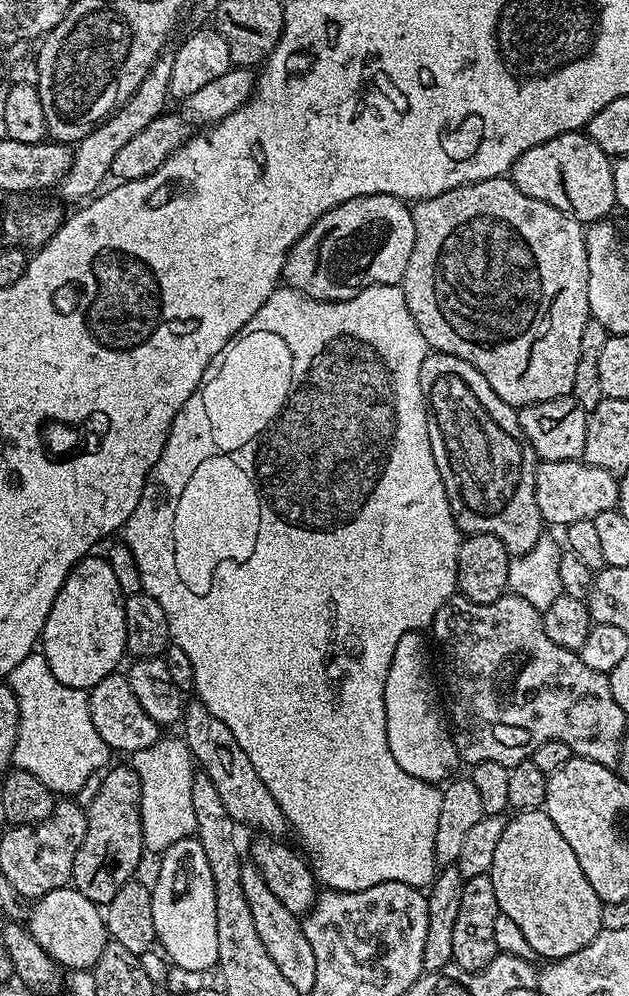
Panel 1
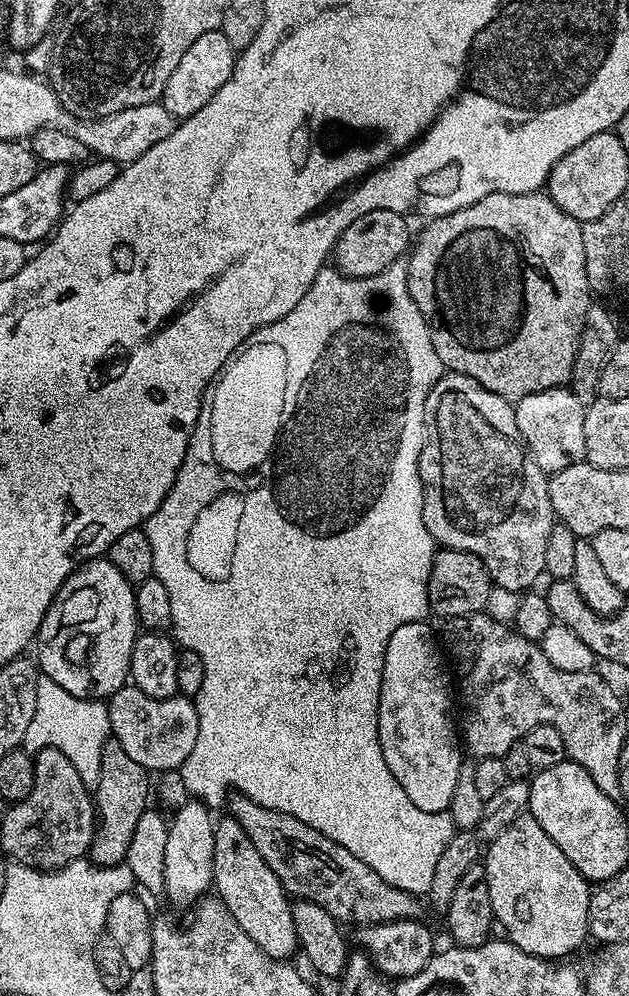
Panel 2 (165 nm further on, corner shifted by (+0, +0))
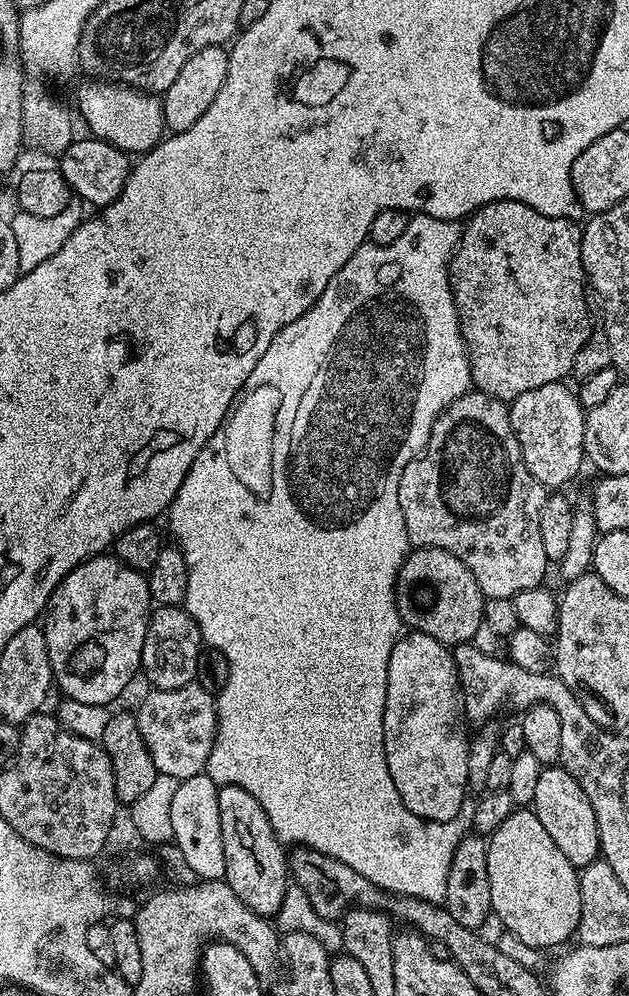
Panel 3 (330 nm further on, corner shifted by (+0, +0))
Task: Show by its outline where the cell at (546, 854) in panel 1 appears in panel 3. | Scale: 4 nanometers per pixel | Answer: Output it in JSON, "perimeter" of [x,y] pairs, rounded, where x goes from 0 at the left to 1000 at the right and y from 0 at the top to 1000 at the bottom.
{"perimeter":[[[817,813],[798,829],[792,829],[774,840],[776,860],[773,869],[779,873],[779,906],[787,923],[803,928],[806,935],[820,940],[836,950],[870,954],[890,948],[914,937],[922,925],[922,882],[919,873],[881,849],[881,841],[868,837],[868,829],[855,825],[844,813]]]}

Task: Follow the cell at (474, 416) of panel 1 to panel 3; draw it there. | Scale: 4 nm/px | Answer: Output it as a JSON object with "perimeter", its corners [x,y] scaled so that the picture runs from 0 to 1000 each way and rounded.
{"perimeter":[[[747,392],[739,398],[727,398],[715,408],[703,412],[703,416],[693,418],[690,428],[684,432],[680,446],[669,457],[639,472],[639,480],[633,480],[633,508],[639,508],[639,520],[645,524],[645,536],[649,545],[655,550],[701,550],[728,560],[754,576],[754,584],[769,593],[774,601],[812,602],[830,592],[860,589],[866,585],[865,577],[874,570],[874,563],[868,560],[868,552],[862,552],[862,532],[859,531],[859,521],[862,520],[862,508],[868,508],[874,497],[873,491],[855,485],[836,472],[836,464],[830,460],[830,452],[824,448],[824,440],[814,431],[809,407],[803,403],[785,400],[779,396],[762,392]]]}

